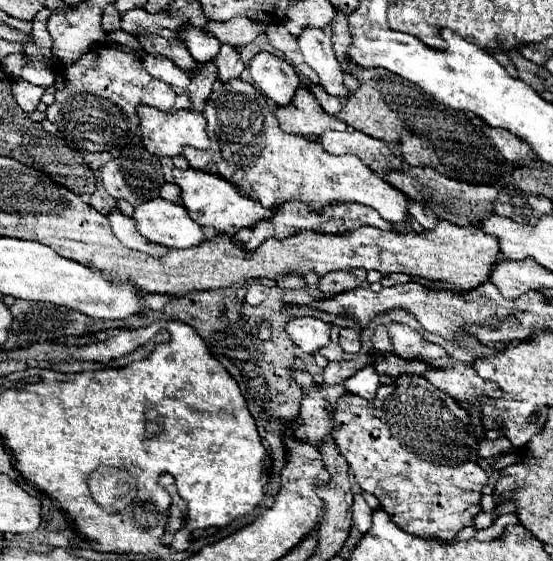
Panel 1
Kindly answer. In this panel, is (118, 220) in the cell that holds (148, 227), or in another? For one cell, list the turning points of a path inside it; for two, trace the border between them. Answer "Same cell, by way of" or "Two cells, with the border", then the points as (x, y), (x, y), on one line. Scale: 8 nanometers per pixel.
Two cells, with the border (134, 218), (136, 228), (144, 238), (170, 248)

